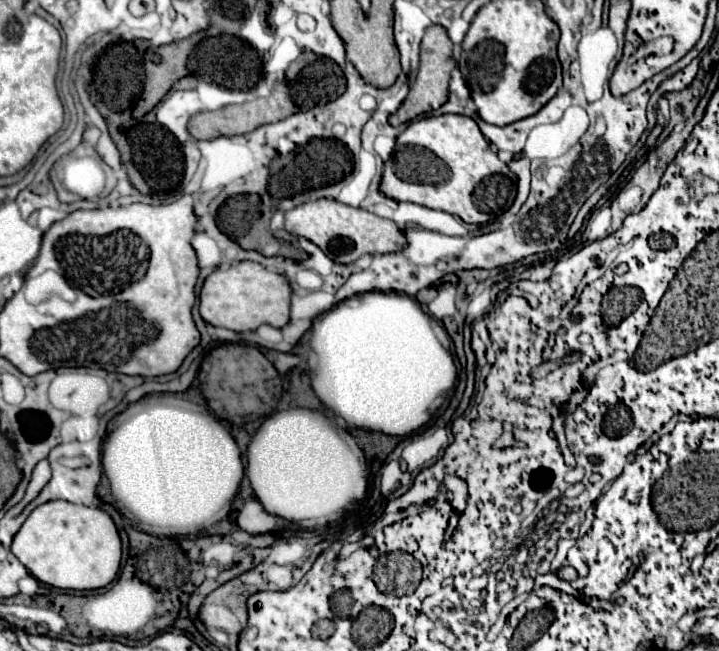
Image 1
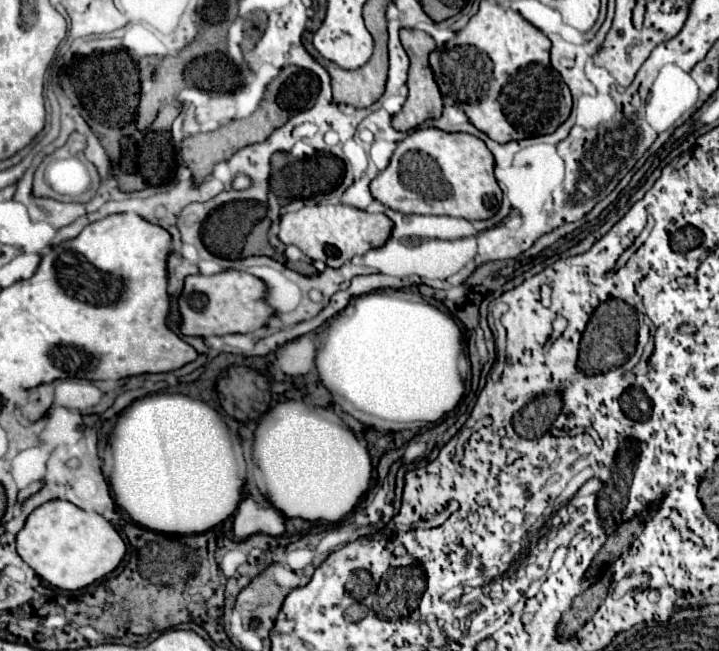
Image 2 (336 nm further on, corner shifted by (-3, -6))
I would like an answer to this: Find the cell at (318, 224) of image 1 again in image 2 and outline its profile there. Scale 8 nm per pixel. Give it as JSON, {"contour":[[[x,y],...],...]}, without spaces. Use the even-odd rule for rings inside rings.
{"contour":[[[310,198],[294,199],[290,204],[298,204],[298,211],[287,212],[282,217],[278,239],[286,245],[296,245],[310,259],[320,259],[334,269],[342,267],[356,255],[364,255],[370,249],[382,247],[392,233],[392,221],[382,213],[370,215],[348,205],[320,205]]]}

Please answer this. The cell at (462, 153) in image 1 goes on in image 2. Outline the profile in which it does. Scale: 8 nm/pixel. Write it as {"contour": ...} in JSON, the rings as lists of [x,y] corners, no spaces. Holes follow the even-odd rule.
{"contour":[[[425,122],[402,139],[390,165],[370,183],[372,195],[390,209],[412,215],[450,215],[482,221],[496,215],[502,191],[494,177],[494,157],[482,139],[470,133],[446,133]]]}

